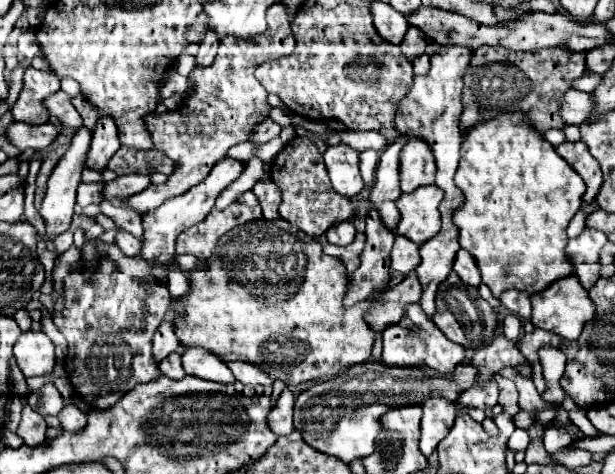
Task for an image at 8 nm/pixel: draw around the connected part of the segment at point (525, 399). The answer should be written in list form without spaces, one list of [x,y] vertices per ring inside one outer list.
[[[512,367],[502,369],[500,375],[512,379],[512,381],[516,383],[518,393],[520,393],[520,409],[530,411],[530,413],[536,413],[536,415],[540,415],[540,413],[546,411],[546,401],[538,395],[538,391],[536,391],[532,379],[526,379],[526,377],[518,375],[518,371],[512,369]]]

